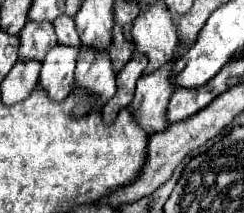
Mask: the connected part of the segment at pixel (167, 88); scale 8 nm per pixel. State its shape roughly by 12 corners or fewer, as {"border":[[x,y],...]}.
{"border":[[184,49],[152,75],[142,75],[130,109],[146,131],[168,127],[172,67]]}

